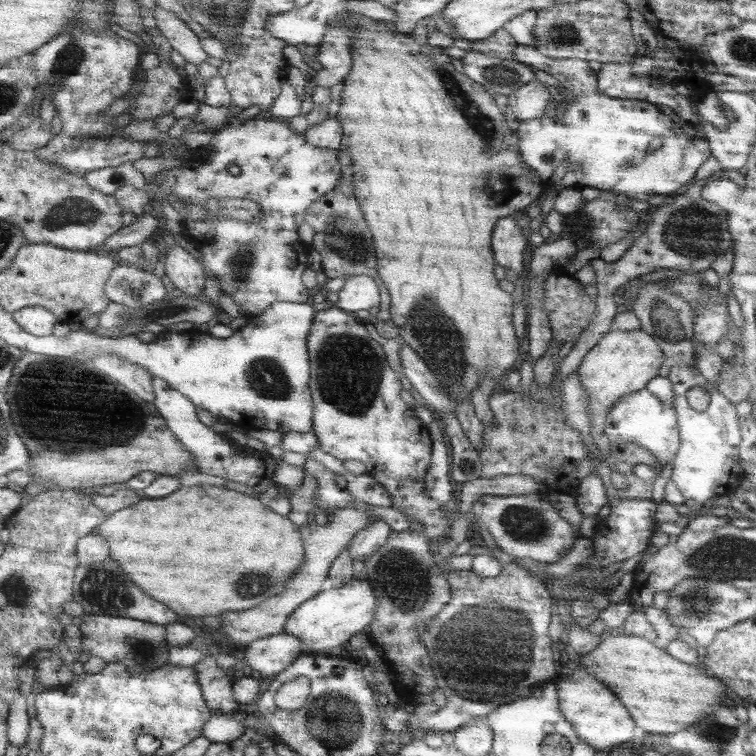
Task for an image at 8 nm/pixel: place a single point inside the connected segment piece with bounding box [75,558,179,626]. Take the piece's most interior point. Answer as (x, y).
(104, 589)

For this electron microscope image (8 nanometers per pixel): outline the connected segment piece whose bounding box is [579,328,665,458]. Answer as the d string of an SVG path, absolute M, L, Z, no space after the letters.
M613 328L589 352L589 356L585 358L585 362L579 368L579 376L591 398L591 418L593 418L593 428L595 428L593 434L595 434L595 444L601 452L601 456L611 458L611 450L613 450L611 438L605 434L607 416L609 416L611 408L617 406L617 402L621 398L627 398L633 392L645 390L653 382L653 378L659 376L659 370L663 364L665 364L665 350L661 348L659 340L655 340L655 336L651 336L649 332L643 332L643 330L623 332L623 330Z

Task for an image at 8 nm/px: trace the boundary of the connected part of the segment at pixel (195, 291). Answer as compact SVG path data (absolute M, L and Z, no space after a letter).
M165 246L167 258L167 278L181 290L185 296L199 296L205 288L205 264L195 260L181 246Z

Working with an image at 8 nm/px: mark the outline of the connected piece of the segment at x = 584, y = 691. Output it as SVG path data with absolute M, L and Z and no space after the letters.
M581 668L573 670L573 676L561 678L559 686L559 706L561 714L573 724L575 732L583 742L597 748L599 752L607 752L613 748L619 748L625 742L635 742L639 738L639 730L629 716L627 708L621 704L621 700L607 688L603 682L593 678Z

